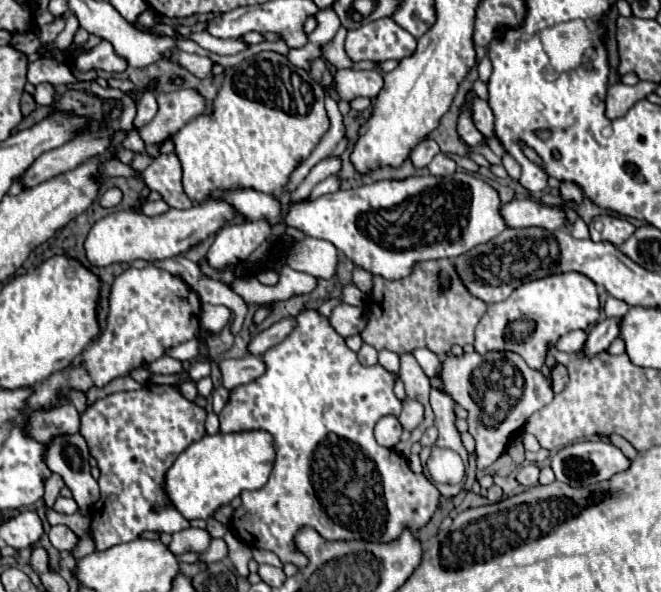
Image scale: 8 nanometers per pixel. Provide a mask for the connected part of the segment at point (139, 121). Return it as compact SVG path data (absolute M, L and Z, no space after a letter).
M152 91L143 93L137 105L137 114L133 122L135 128L141 129L148 124L154 118L157 111L158 104Z

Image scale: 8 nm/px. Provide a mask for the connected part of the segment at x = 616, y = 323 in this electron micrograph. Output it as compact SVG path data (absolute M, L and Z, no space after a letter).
M612 317L612 319L606 319L602 323L596 323L588 331L588 341L584 345L584 353L588 357L592 357L600 351L606 351L618 335L620 335L620 317Z

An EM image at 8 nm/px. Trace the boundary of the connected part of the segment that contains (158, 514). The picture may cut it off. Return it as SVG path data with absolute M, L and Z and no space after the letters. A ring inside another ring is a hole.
M144 383L138 391L114 393L98 399L80 417L80 435L90 447L90 455L100 467L100 501L90 509L92 537L96 549L138 539L144 531L176 533L190 523L176 513L162 491L164 473L172 461L192 443L206 435L206 411L188 401L176 385ZM158 507L158 509L154 509Z

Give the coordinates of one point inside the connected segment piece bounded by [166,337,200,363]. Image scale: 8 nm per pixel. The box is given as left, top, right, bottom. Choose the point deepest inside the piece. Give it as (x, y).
(188, 351)

